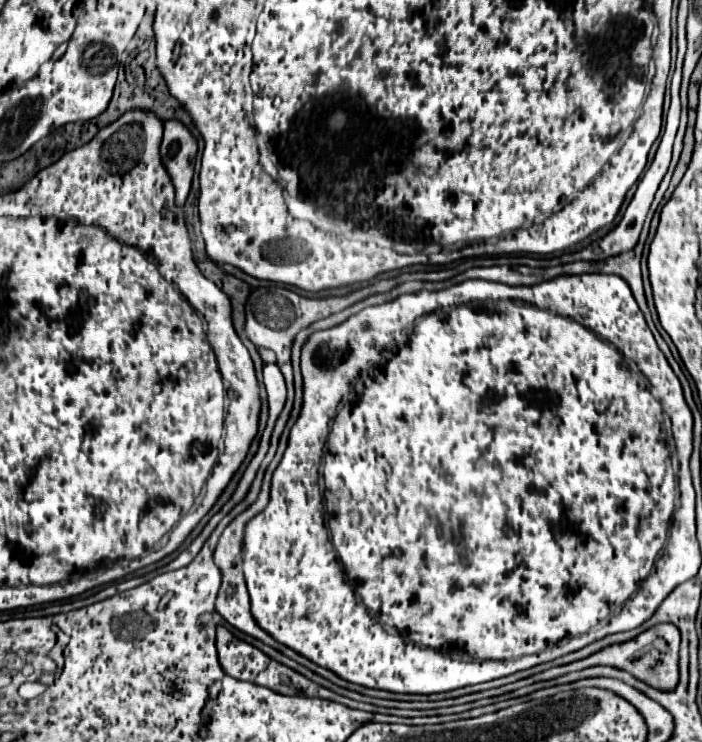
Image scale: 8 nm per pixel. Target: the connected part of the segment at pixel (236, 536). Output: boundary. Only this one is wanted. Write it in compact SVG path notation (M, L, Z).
M264 481L258 501L256 501L252 507L248 507L244 513L240 513L240 515L224 529L224 533L222 533L220 541L218 541L218 547L216 547L216 551L214 551L214 561L216 561L216 565L218 565L220 571L222 571L222 587L220 587L220 593L218 593L218 599L216 599L216 609L220 611L220 615L222 615L232 627L236 627L236 629L240 629L240 631L244 631L244 633L248 633L248 635L252 635L252 637L258 635L260 641L266 639L266 645L274 643L274 649L278 649L278 641L276 641L274 637L270 637L266 631L262 631L262 629L254 623L254 617L252 617L252 613L250 613L250 597L248 597L248 591L246 591L246 583L244 583L244 579L242 579L244 527L246 527L246 523L248 523L254 515L258 515L260 511L264 511L264 507L268 505L268 499L270 499L270 481Z

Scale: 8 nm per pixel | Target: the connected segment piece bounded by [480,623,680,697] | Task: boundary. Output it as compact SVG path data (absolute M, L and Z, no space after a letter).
M662 623L662 625L650 627L648 631L640 633L638 637L634 637L634 639L630 639L626 643L616 643L616 645L604 647L604 649L592 653L586 659L580 659L580 661L574 661L574 663L568 663L568 665L562 665L562 667L552 667L552 669L548 669L544 673L538 673L538 675L532 675L528 679L522 679L520 683L512 683L512 685L506 685L506 687L482 691L480 695L482 697L502 695L502 693L514 691L518 687L524 687L524 685L536 683L536 681L544 681L544 679L554 679L554 677L566 675L570 671L580 671L580 669L586 669L586 667L592 667L592 665L612 665L612 667L618 667L618 669L624 669L624 671L632 673L636 679L642 679L644 683L648 683L648 685L652 685L656 689L674 689L676 683L678 683L678 647L680 647L680 631L678 631L678 627L672 625L672 623Z

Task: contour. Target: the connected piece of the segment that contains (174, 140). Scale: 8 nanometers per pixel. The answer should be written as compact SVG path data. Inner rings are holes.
M178 119L164 121L164 139L162 139L162 163L166 165L174 189L176 189L176 201L180 207L184 205L192 175L194 175L194 159L196 159L198 143L194 135L188 131L188 127Z

